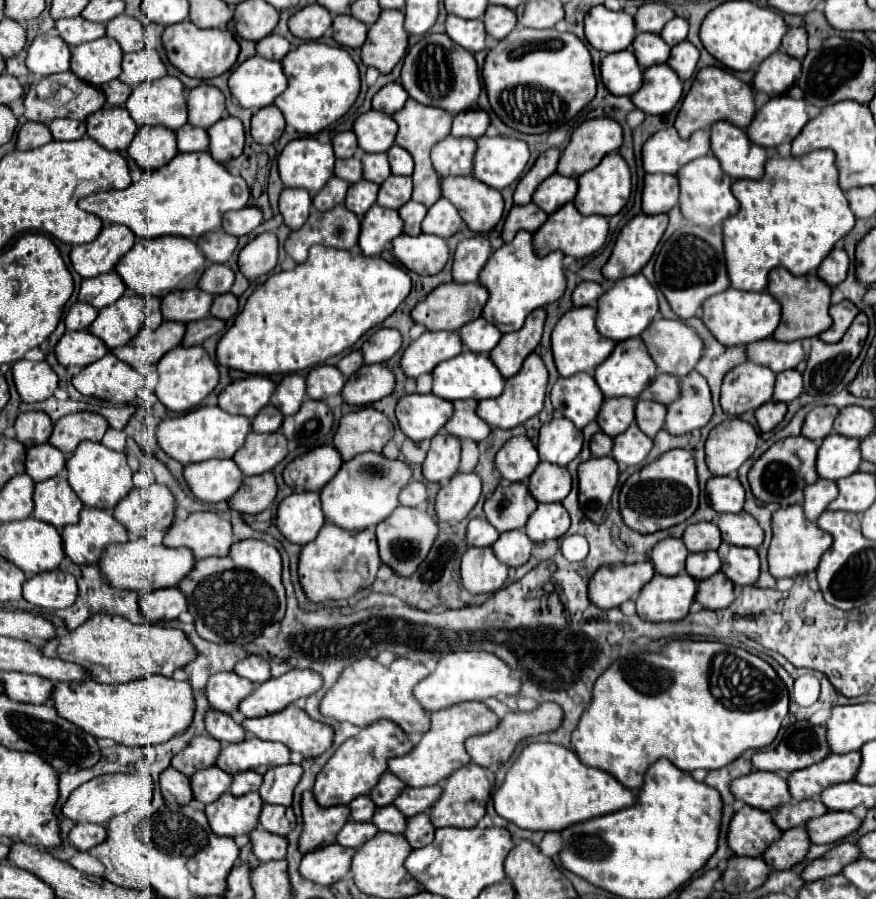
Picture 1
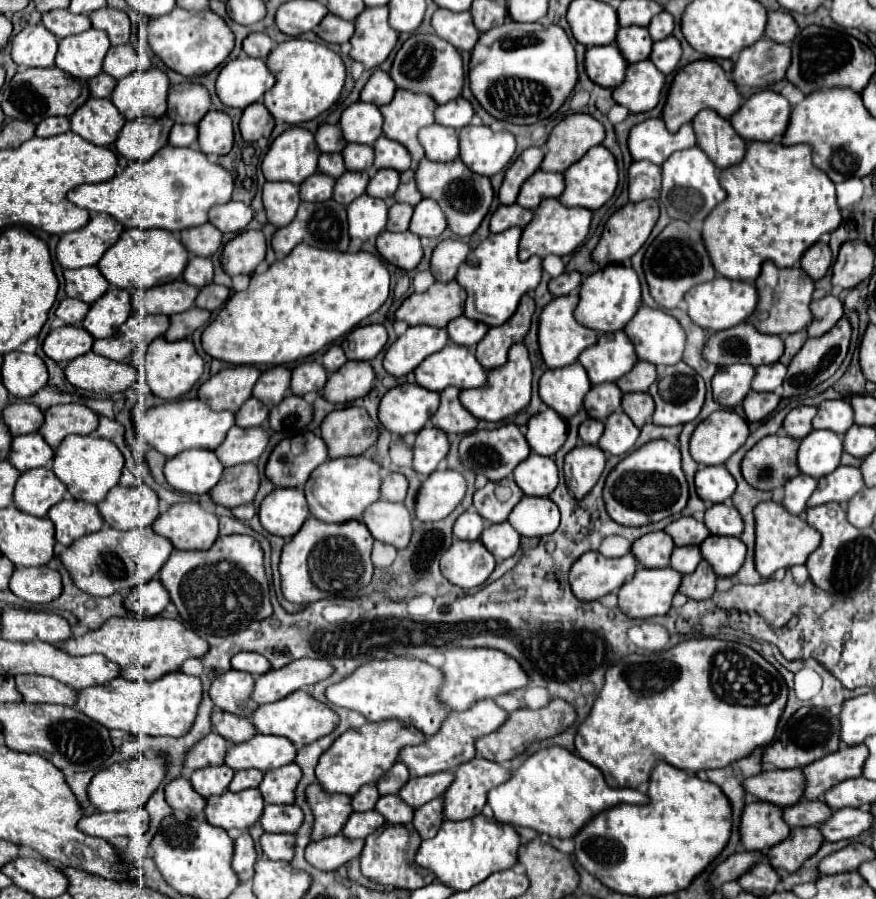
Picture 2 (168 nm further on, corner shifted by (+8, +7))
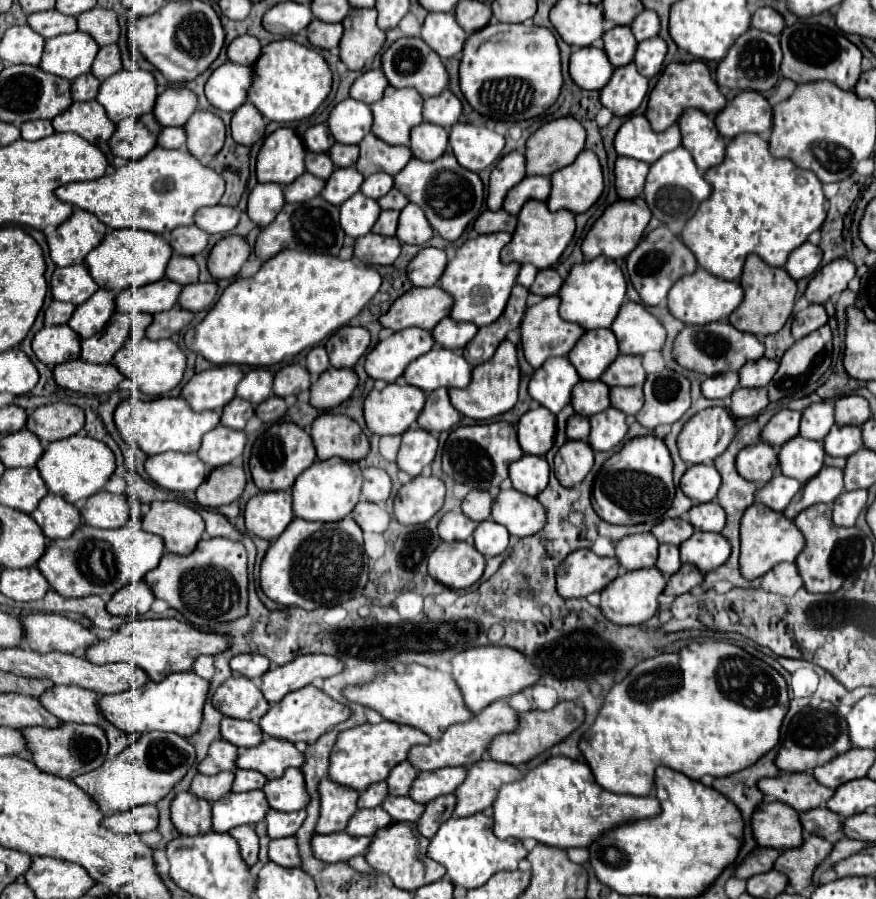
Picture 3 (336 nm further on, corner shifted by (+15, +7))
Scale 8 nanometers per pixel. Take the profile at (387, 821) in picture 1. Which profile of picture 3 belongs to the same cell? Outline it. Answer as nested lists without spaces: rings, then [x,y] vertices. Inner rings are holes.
[[[388,796],[382,808],[396,820],[396,822],[416,822],[424,812],[424,804],[412,802],[408,796]]]

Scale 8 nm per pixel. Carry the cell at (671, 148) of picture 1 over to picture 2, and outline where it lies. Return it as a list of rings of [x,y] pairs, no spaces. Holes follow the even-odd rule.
[[[649,118],[641,124],[635,124],[629,134],[629,152],[633,160],[649,160],[659,166],[673,152],[693,148],[695,144],[691,124],[683,124],[677,134],[671,134],[661,118]]]

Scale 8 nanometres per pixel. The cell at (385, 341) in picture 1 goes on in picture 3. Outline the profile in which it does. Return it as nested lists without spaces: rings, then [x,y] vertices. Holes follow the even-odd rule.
[[[344,326],[328,340],[328,356],[334,368],[352,368],[366,354],[370,334],[362,326]]]

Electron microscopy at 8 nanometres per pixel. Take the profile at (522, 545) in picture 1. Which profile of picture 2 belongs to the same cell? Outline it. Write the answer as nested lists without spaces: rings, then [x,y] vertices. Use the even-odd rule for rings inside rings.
[[[509,522],[503,524],[493,524],[489,526],[481,540],[485,544],[485,548],[497,558],[497,560],[505,560],[511,558],[517,550],[519,550],[519,534],[513,530],[513,526]]]

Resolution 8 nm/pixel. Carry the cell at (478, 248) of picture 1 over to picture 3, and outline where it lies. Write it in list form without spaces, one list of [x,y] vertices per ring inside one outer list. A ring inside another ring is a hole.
[[[422,248],[408,264],[408,280],[414,286],[434,286],[446,268],[446,254],[438,248]]]

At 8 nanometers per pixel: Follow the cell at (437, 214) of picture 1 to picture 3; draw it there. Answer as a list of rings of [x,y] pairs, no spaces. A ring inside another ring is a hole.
[[[408,204],[402,212],[400,212],[400,220],[398,220],[398,232],[396,238],[402,244],[426,244],[432,238],[434,230],[428,224],[424,212],[420,206],[416,204]]]

